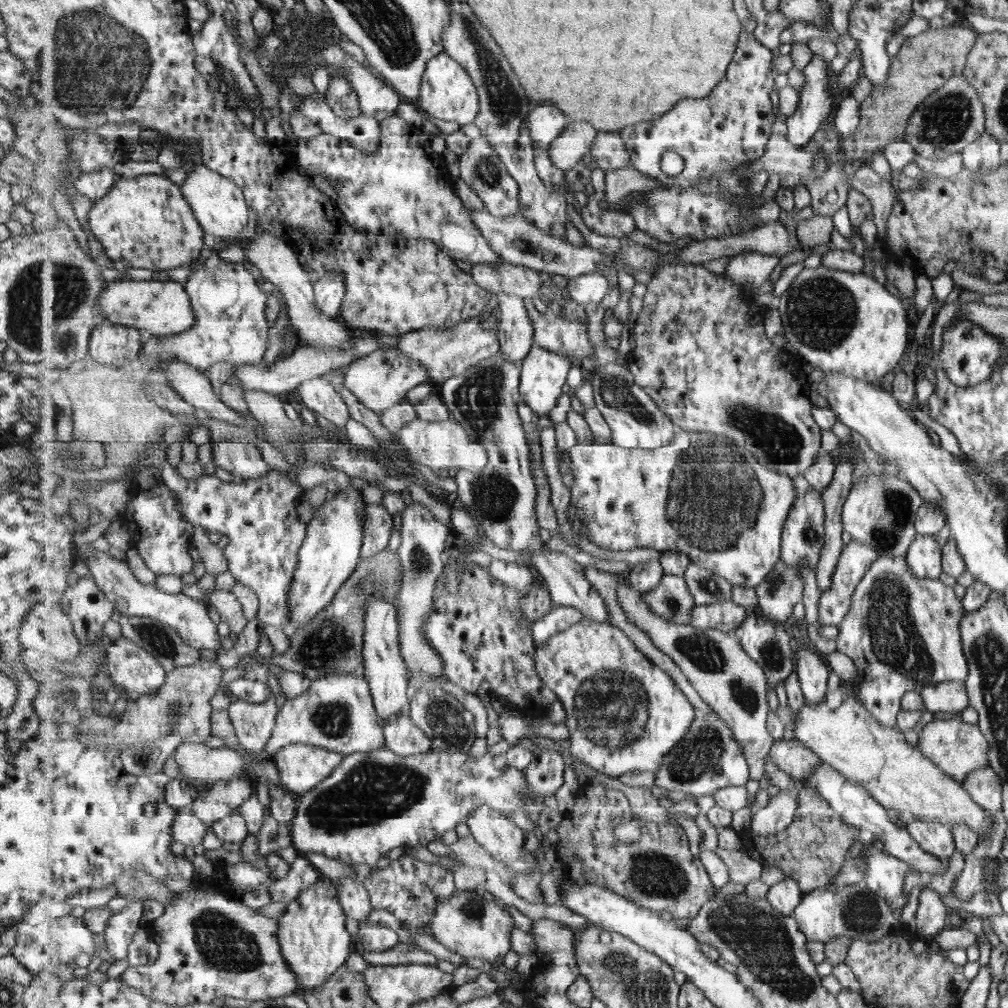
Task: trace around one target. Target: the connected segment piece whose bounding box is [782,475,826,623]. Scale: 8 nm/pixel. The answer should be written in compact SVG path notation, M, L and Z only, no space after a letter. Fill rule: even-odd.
M804 475L795 476L792 479L795 488L798 489L798 498L794 502L783 531L783 560L789 566L800 566L800 576L806 580L803 600L803 604L806 606L805 618L808 623L812 623L818 621L822 595L818 581L818 564L821 561L821 551L826 545L826 508L822 493L815 490Z

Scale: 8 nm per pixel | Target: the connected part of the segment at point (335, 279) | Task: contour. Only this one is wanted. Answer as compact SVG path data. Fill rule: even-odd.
M333 272L330 279L314 282L314 292L317 308L329 318L338 318L347 293L343 272Z

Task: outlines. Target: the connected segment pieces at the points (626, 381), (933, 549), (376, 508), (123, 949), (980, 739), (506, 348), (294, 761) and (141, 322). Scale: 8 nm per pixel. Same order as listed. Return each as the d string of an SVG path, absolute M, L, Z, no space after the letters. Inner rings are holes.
M618 363L609 364L595 374L593 384L595 384L597 408L612 428L615 444L623 448L651 450L671 444L679 427L675 426L662 409L659 409L659 405L653 401L646 389L635 380L629 367L623 368Z
M916 534L903 558L916 577L933 580L942 572L941 550L932 535Z
M367 504L365 520L362 557L369 558L386 550L394 534L395 524L393 515L383 504Z
M143 902L128 903L109 919L104 942L108 954L116 960L128 958L131 941L140 929L139 920L143 918Z
M961 718L934 719L918 729L918 741L915 748L919 749L923 756L933 762L953 781L962 784L966 780L965 777L972 771L984 768L989 764L987 753L990 752L990 746L977 724L961 722Z
M498 294L501 315L501 330L499 330L500 353L514 362L520 369L522 362L533 349L533 325L529 320L526 300L509 294Z
M294 743L271 756L279 785L296 797L305 795L343 763L344 755L319 746Z
M121 280L107 282L106 288L97 301L97 308L105 320L129 328L135 328L146 336L154 338L179 335L190 331L196 325L191 298L183 284L179 282L133 282Z

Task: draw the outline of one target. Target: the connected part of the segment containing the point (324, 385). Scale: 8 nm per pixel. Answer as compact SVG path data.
M325 376L301 382L298 392L302 403L333 425L344 428L347 420L351 420L351 410L345 396Z

